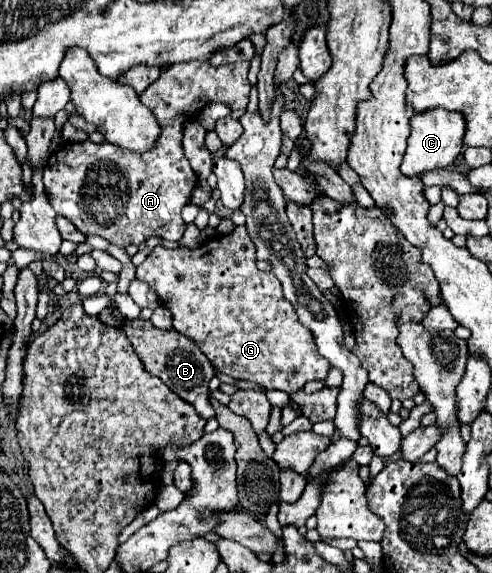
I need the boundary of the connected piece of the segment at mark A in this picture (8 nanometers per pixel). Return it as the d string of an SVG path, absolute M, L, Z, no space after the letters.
M181 62L175 66L169 66L161 72L159 80L153 82L139 98L141 102L155 114L161 134L159 142L139 154L139 156L127 156L127 150L111 144L111 142L79 142L79 144L65 144L61 146L51 158L43 172L43 182L47 192L51 194L51 206L59 216L69 218L77 230L81 230L85 236L103 236L115 246L129 246L129 244L141 244L151 236L159 236L163 240L177 242L181 240L185 232L185 222L181 220L181 208L191 200L191 190L195 188L197 176L191 170L183 146L181 146L181 134L183 124L189 118L195 118L207 104L211 102L225 102L231 110L245 110L249 102L249 80L247 80L249 62L235 62L235 64L223 64L223 66L211 66L209 62Z

